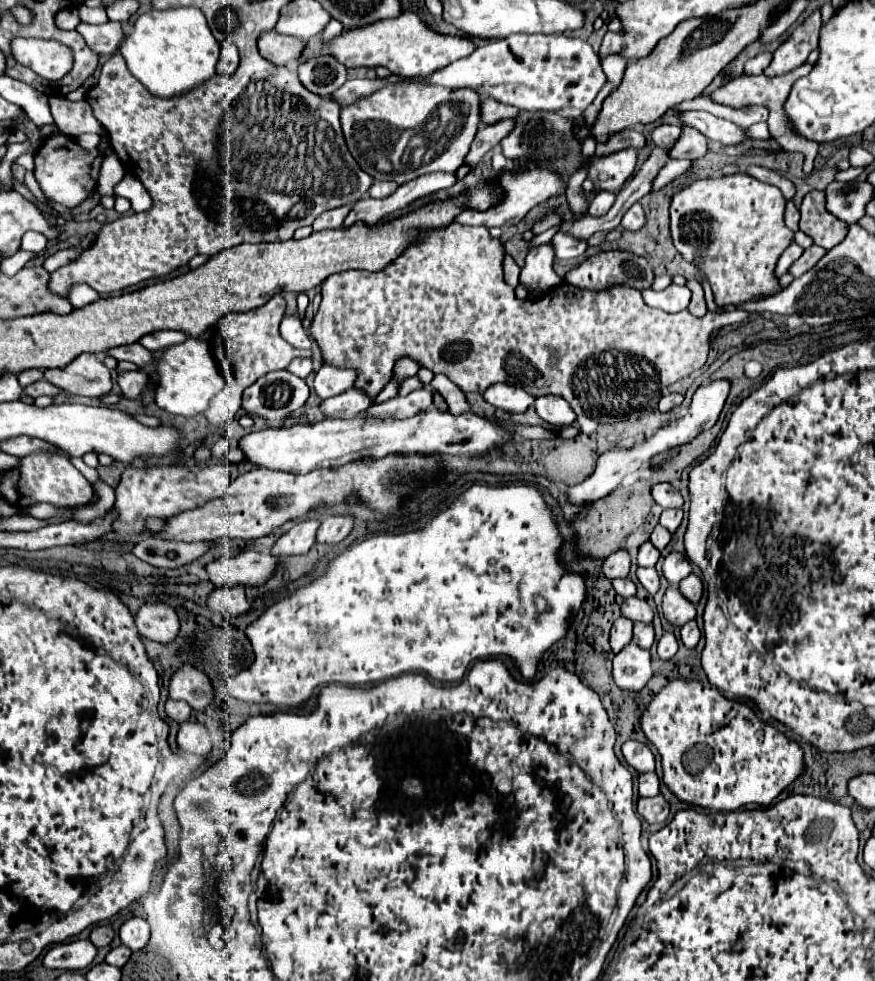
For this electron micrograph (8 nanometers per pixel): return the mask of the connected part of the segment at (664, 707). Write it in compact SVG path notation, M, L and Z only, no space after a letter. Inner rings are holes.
M700 680L668 682L646 706L640 728L662 756L666 786L692 806L722 812L748 804L770 806L806 770L802 746L794 738L758 718L748 704L724 698Z

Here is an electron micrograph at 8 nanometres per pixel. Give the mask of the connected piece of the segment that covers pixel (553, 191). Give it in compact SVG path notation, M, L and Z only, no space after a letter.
M534 168L534 170L526 170L526 172L506 172L500 176L500 186L504 186L504 190L506 190L506 202L502 202L500 206L494 206L492 210L486 210L486 212L474 212L474 210L470 212L468 210L468 212L460 214L460 218L456 218L456 222L468 224L468 226L484 226L484 228L514 226L534 206L566 192L566 182L562 180L562 176L556 170L546 170L546 168Z

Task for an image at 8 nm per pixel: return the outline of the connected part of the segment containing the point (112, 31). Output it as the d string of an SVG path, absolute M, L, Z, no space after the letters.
M106 22L106 24L80 24L78 32L82 34L82 38L86 40L86 44L90 46L90 50L94 50L96 54L114 54L120 46L120 42L124 40L124 32L120 22Z

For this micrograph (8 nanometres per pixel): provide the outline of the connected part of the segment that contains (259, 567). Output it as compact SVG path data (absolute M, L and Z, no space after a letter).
M254 550L240 552L238 556L218 558L206 566L208 580L214 586L226 584L244 584L244 586L260 586L276 572L278 560L268 554L260 554Z

